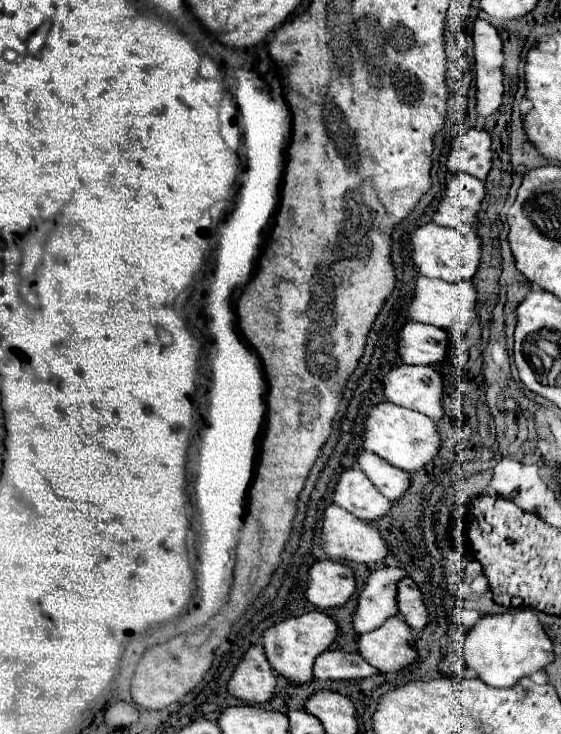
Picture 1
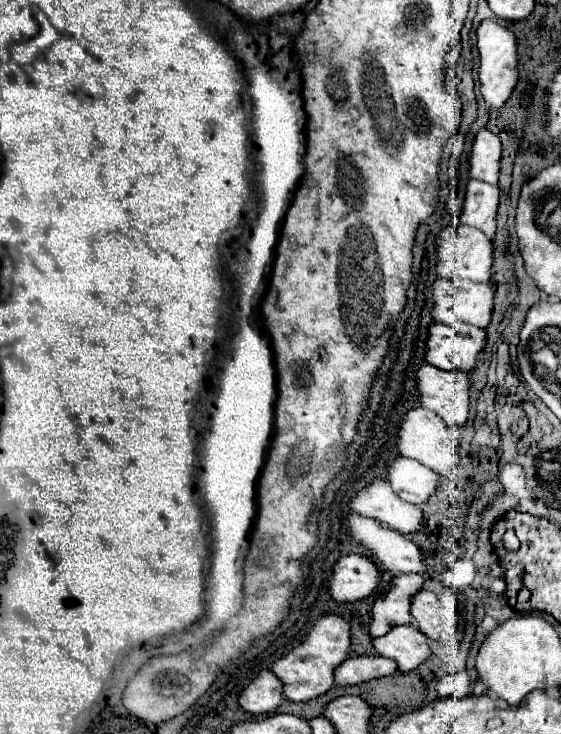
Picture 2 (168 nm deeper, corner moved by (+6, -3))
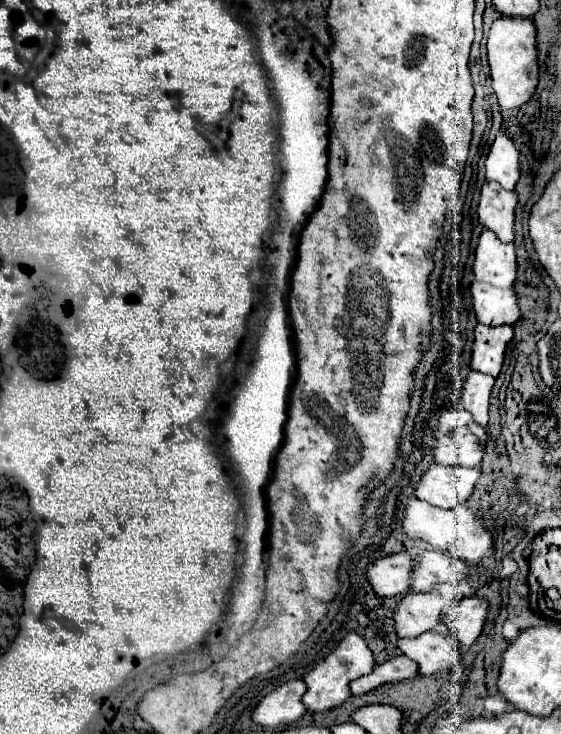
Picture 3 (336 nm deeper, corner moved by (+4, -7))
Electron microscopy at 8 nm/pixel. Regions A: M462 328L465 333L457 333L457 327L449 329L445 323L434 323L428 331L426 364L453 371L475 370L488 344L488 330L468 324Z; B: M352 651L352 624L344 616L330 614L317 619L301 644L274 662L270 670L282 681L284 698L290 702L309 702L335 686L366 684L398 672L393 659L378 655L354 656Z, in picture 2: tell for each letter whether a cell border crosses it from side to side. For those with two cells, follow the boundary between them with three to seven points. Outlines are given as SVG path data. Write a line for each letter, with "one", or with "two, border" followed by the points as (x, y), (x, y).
A: one
B: two, border (351, 653), (333, 671), (336, 685)

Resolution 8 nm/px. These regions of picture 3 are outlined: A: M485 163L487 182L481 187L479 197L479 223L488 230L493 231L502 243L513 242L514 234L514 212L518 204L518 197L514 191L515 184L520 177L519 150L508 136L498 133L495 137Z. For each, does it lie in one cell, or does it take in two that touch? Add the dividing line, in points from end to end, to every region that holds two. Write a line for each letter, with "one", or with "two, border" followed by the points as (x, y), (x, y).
A: two, border (487, 182), (494, 180), (504, 188), (513, 190)

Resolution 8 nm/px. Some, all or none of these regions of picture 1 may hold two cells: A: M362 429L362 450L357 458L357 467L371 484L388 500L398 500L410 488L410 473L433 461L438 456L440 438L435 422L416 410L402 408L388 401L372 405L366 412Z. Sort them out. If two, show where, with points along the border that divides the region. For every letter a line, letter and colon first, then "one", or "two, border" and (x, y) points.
A: two, border (361, 451), (375, 453), (396, 467), (410, 472)

